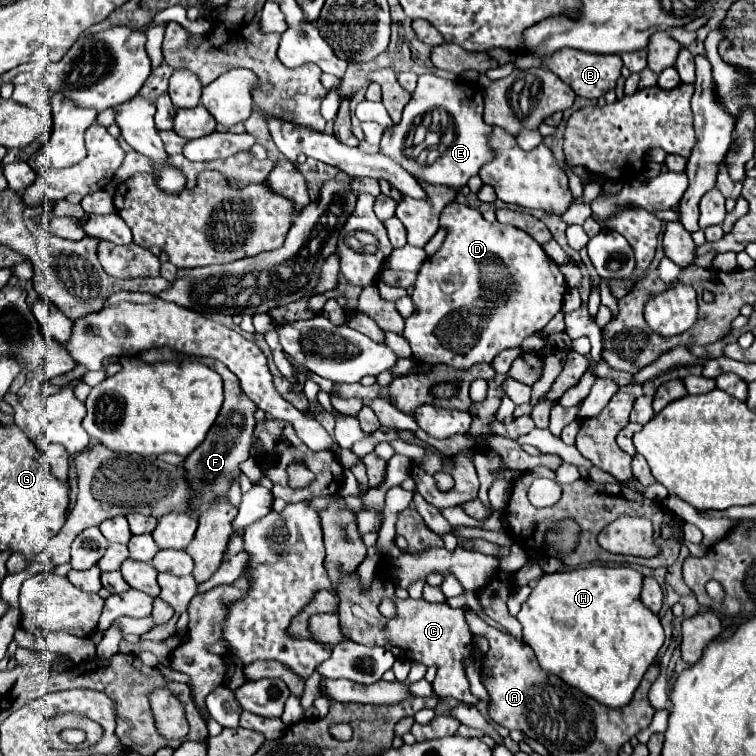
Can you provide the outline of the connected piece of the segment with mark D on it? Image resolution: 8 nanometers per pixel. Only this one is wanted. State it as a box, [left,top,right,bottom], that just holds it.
[403,201,567,369]

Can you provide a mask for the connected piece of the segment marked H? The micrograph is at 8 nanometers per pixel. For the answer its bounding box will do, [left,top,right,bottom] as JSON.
[517,565,665,707]

